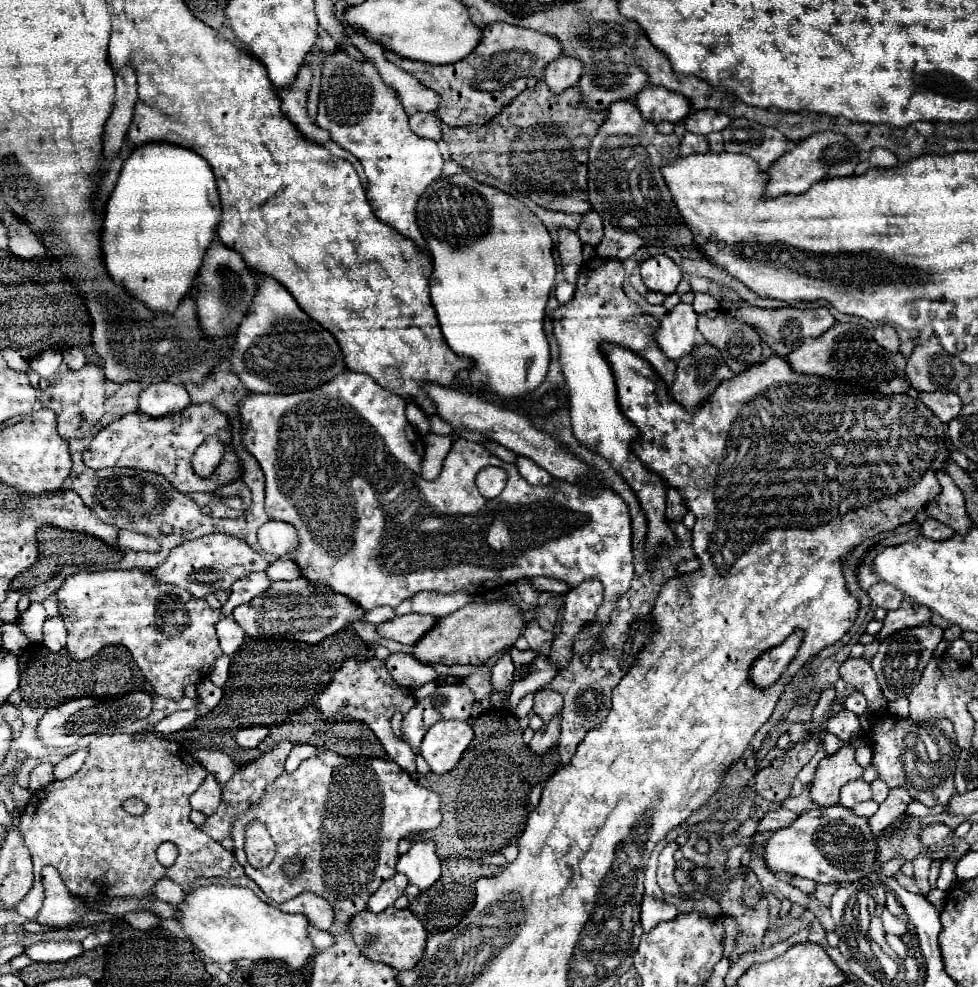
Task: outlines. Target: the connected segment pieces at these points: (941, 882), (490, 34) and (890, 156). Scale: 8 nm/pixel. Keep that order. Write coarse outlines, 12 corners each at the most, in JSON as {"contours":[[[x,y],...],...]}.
{"contours":[[[944,861],[936,887],[944,891],[956,881],[954,861]],[[484,25],[464,61],[386,53],[440,93],[448,127],[488,123],[562,51],[556,37]],[[872,149],[870,159],[860,161],[856,175],[872,167],[892,167],[898,163],[892,151]]]}

